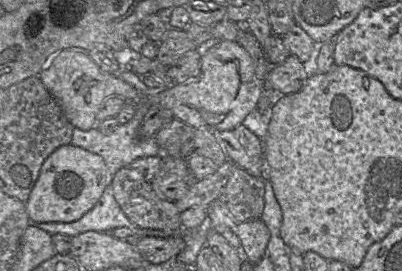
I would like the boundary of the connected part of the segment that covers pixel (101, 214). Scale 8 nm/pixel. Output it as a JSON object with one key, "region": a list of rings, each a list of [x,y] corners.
{"region":[[[110,185],[104,190],[96,205],[77,221],[70,223],[37,223],[30,221],[30,224],[51,235],[64,234],[69,237],[75,237],[89,231],[110,232],[124,227],[129,228],[141,237],[163,237],[161,231],[143,230],[134,225],[119,206]]]}

